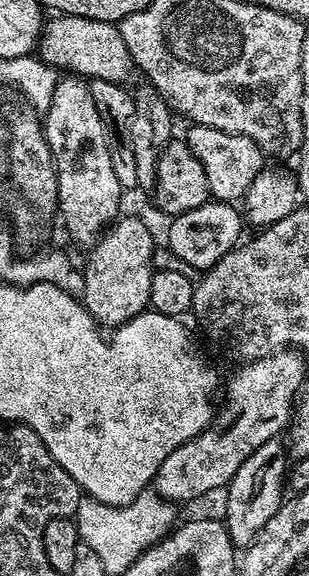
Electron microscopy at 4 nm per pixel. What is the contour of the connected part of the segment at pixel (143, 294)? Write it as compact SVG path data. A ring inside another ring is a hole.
M127 214L113 220L105 228L103 236L91 245L89 252L92 253L84 264L82 303L97 324L115 330L149 307L150 282L154 271L152 256L157 247L157 241L152 241L151 230L138 217Z

